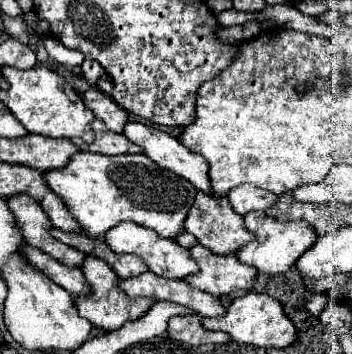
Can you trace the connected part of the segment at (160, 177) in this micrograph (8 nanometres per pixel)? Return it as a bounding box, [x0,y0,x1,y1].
[44,151,196,239]

